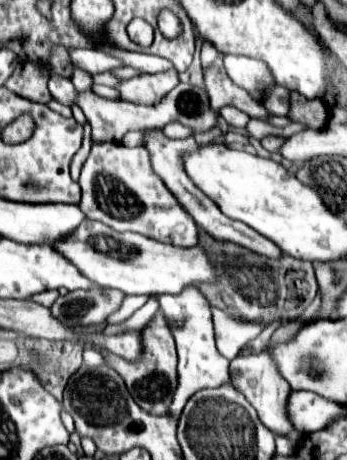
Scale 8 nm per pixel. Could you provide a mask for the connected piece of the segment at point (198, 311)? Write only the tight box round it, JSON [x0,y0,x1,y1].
[157,287,229,417]

